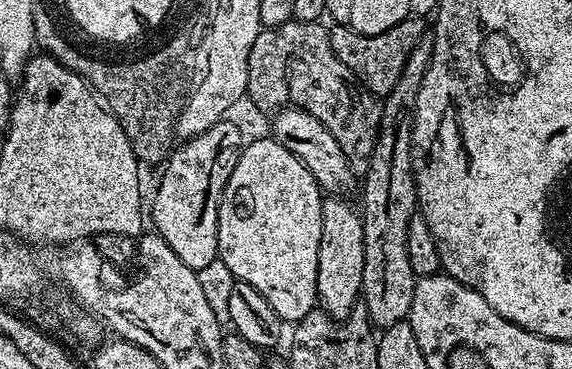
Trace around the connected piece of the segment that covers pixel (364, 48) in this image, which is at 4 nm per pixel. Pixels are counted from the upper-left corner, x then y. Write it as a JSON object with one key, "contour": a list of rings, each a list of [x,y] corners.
{"contour":[[[410,17],[399,21],[391,29],[374,35],[359,33],[346,25],[337,25],[334,26],[335,29],[332,28],[329,31],[331,49],[335,57],[339,57],[339,61],[350,76],[358,84],[359,82],[365,83],[366,92],[384,97],[395,85],[395,81],[399,81],[399,73],[403,69],[406,57],[413,50],[413,44],[422,38],[423,31],[421,31],[420,21],[420,18]]]}

